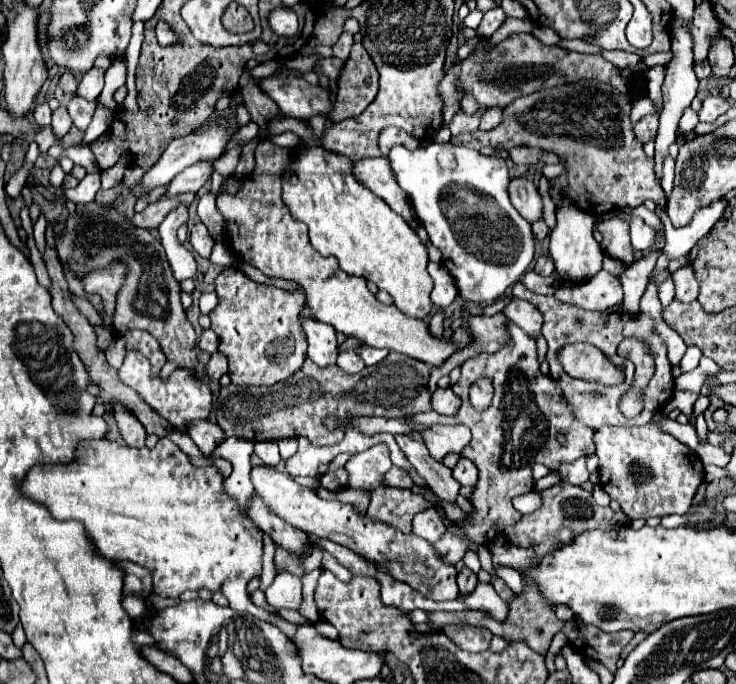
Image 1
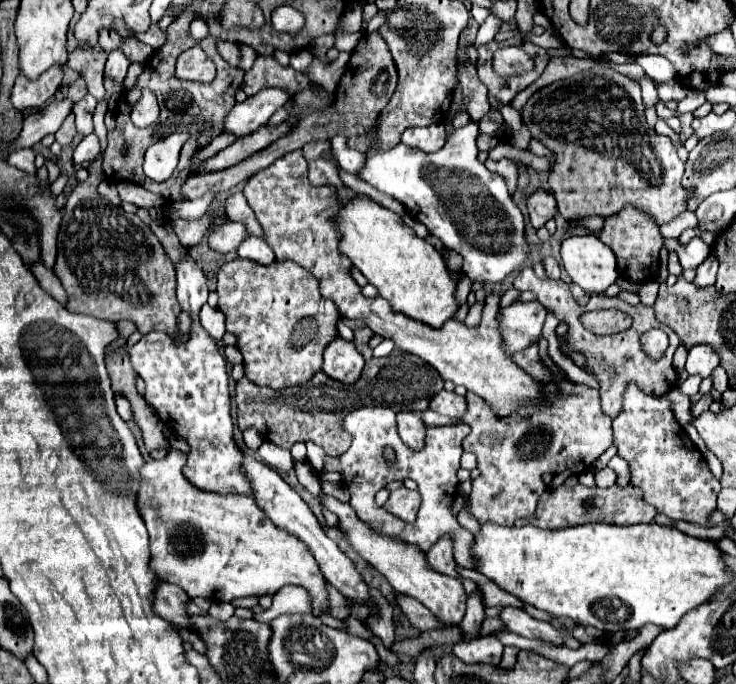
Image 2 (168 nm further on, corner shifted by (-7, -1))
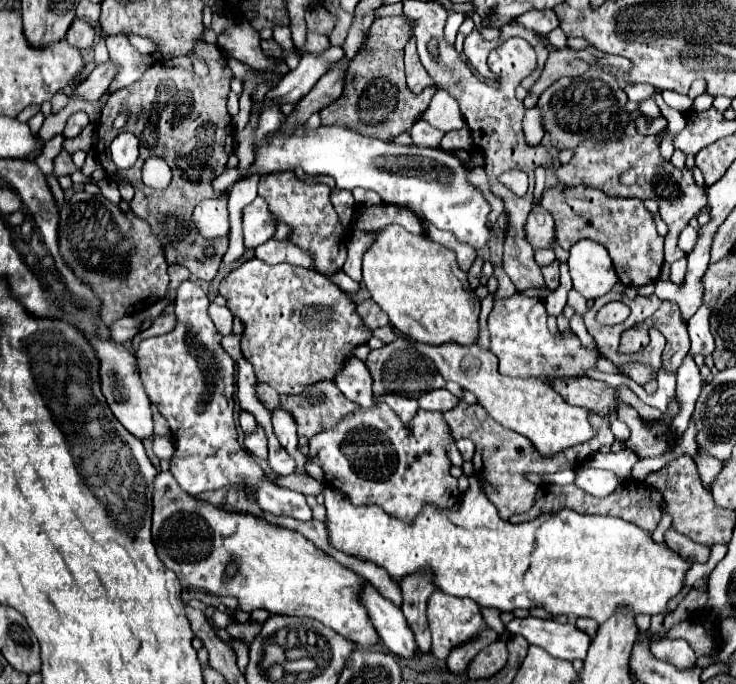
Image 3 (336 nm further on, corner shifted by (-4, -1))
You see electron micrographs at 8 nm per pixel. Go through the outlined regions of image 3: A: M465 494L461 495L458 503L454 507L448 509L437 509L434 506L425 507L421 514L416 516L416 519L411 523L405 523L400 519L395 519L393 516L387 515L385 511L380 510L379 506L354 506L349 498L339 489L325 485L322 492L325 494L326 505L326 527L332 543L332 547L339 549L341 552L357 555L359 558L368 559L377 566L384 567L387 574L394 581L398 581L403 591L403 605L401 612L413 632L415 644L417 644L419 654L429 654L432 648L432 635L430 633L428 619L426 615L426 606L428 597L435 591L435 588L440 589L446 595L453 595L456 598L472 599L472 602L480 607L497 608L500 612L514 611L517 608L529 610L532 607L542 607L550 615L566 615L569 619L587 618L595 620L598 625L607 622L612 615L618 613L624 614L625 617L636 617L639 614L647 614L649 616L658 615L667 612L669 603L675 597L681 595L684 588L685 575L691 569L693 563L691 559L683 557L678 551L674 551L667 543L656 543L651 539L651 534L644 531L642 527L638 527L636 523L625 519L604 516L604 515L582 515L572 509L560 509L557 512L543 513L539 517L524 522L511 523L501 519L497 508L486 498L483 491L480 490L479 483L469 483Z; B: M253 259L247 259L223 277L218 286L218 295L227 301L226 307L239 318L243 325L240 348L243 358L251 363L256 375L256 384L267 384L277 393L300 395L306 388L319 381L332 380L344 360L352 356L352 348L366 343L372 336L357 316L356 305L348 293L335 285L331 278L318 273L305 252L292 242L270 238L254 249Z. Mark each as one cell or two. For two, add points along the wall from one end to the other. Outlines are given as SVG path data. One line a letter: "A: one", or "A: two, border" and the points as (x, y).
A: two, border (400, 582), (407, 574), (428, 569), (436, 587)
B: two, border (254, 257), (269, 264), (286, 261), (290, 264), (314, 270)

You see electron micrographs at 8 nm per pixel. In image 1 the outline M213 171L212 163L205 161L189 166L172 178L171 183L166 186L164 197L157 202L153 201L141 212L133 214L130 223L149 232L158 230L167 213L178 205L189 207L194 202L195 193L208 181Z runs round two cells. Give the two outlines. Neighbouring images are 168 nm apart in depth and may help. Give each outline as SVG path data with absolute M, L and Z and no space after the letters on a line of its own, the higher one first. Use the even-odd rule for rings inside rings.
M198 162L189 166L172 178L171 183L166 186L164 197L175 197L178 194L195 194L210 178L214 168L212 163Z
M178 194L175 197L161 197L157 202L153 201L141 212L135 213L130 217L130 223L136 228L142 230L158 230L161 222L167 216L171 210L176 208L178 205L187 205L194 202L196 194Z

